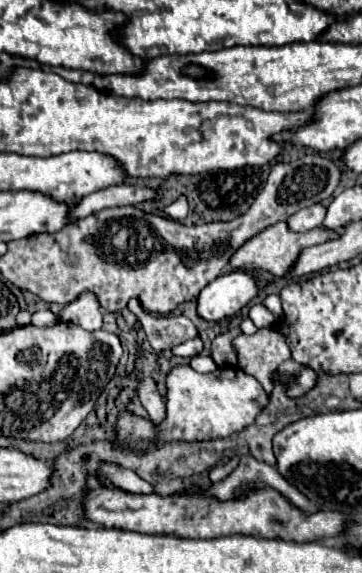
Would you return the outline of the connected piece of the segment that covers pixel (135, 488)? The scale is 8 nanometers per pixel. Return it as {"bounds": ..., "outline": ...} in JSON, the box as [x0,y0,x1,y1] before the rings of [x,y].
{"bounds":[101,464,155,494],"outline":[[[103,464],[103,466],[101,466],[101,472],[103,472],[117,488],[121,488],[121,490],[127,490],[127,492],[131,492],[131,494],[155,494],[155,488],[153,488],[149,482],[141,480],[141,478],[139,478],[135,472],[131,472],[131,470],[119,468],[117,464]]]}

